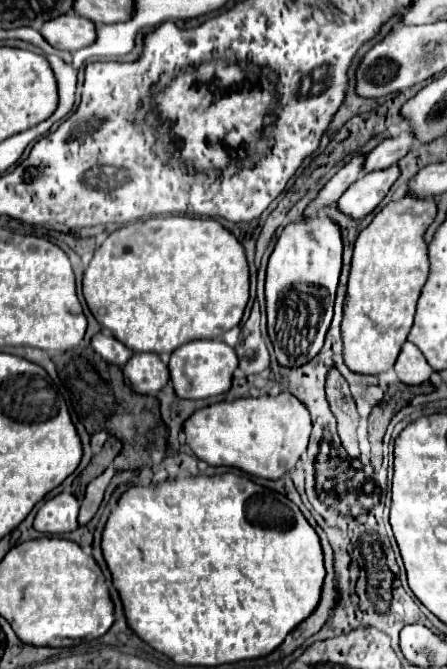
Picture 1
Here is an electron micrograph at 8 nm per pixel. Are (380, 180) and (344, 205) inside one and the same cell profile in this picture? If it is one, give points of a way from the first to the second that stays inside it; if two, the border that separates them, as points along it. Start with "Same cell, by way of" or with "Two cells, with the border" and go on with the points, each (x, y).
Same cell, by way of (362, 192)

